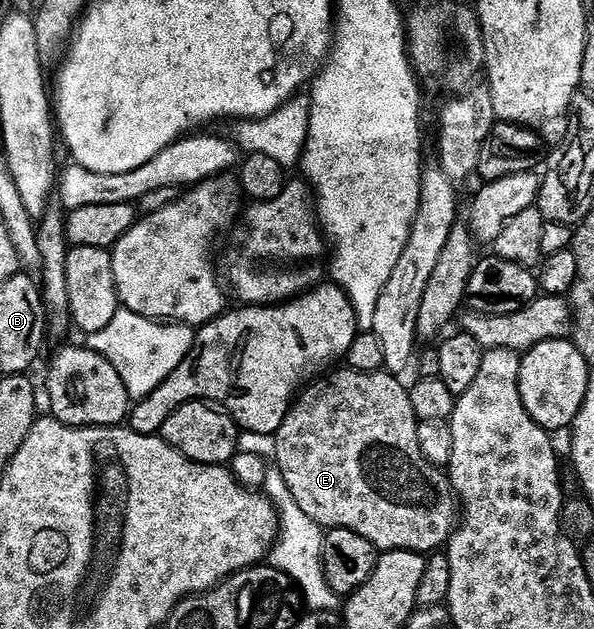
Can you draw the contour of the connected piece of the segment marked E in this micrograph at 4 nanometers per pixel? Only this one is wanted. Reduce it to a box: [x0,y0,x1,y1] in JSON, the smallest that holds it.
[275,368,457,552]

